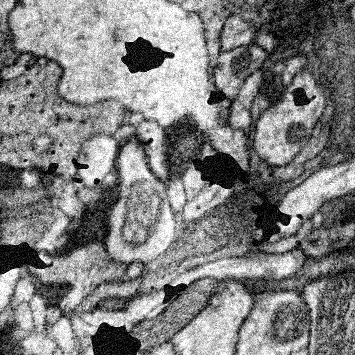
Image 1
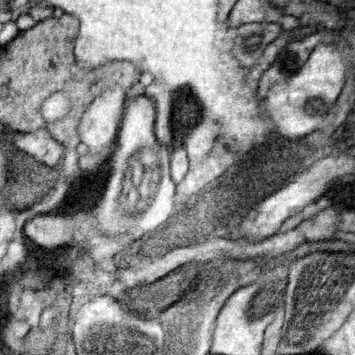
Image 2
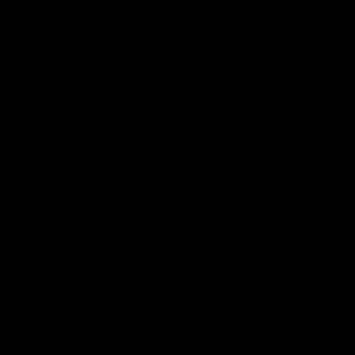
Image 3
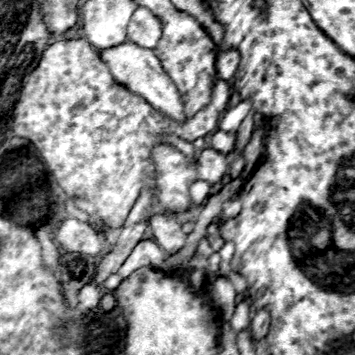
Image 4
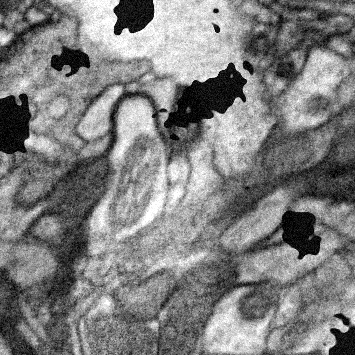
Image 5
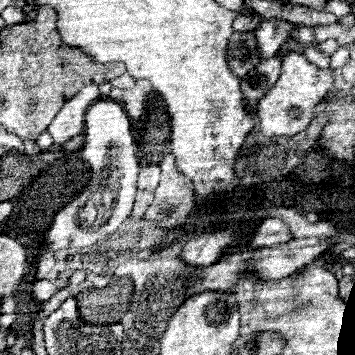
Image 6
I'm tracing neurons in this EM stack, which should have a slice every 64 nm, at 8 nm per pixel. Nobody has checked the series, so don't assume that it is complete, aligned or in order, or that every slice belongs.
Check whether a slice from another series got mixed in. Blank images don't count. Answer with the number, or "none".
4

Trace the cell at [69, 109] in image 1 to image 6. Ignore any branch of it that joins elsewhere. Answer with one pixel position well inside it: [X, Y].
[27, 66]

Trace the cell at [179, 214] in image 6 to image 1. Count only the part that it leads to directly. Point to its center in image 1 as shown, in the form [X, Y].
[195, 178]

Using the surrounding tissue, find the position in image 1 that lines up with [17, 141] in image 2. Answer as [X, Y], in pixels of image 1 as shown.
[12, 178]

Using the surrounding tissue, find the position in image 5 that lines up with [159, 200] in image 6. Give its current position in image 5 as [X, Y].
[190, 195]

